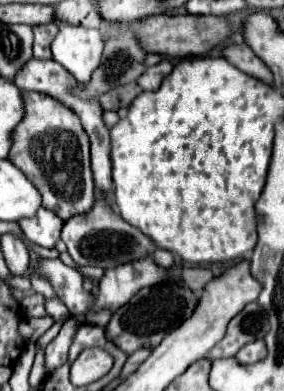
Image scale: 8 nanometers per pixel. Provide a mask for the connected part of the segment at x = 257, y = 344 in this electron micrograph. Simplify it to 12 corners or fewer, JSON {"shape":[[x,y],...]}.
{"shape":[[263,340],[249,342],[237,352],[241,364],[255,364],[267,356]]}

